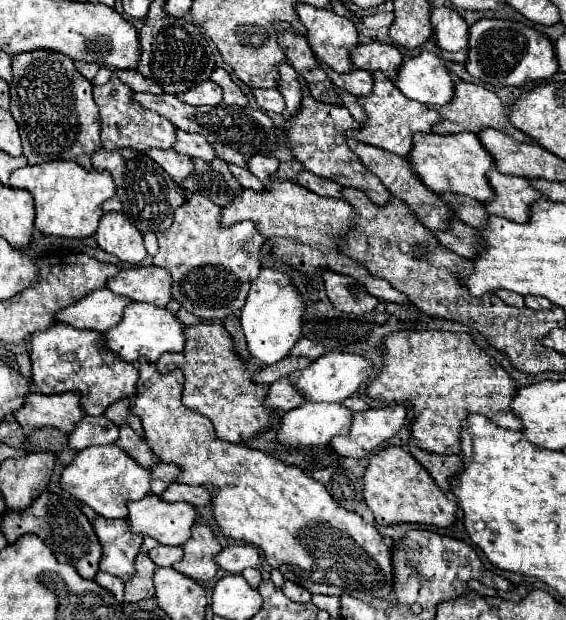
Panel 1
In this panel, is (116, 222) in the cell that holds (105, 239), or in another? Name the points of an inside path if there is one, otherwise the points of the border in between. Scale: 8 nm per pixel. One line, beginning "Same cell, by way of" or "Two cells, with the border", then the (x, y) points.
Same cell, by way of (114, 234)

